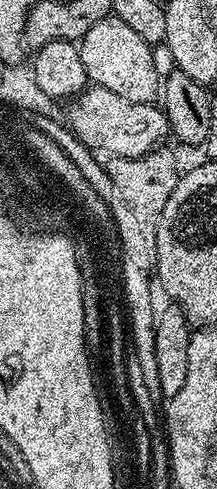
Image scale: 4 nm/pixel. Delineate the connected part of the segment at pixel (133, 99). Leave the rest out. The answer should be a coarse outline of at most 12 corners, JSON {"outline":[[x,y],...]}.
{"outline":[[115,18],[93,23],[84,75],[126,105],[154,90],[149,45]]}

